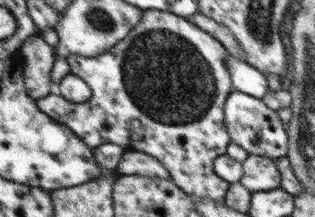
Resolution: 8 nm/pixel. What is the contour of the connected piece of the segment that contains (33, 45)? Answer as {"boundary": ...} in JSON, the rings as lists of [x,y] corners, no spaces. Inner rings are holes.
{"boundary":[[[32,35],[20,50],[25,67],[26,91],[34,100],[53,94],[51,77],[56,62],[55,49],[45,43],[40,35]]]}

